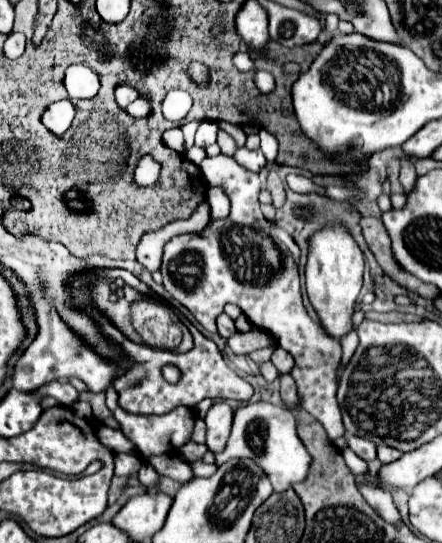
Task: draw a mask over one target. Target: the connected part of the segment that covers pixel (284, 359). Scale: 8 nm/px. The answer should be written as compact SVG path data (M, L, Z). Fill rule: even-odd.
M277 347L277 351L273 353L271 361L273 361L273 365L277 367L279 373L289 373L291 367L295 365L295 359L291 359L291 353L285 351L283 347Z

